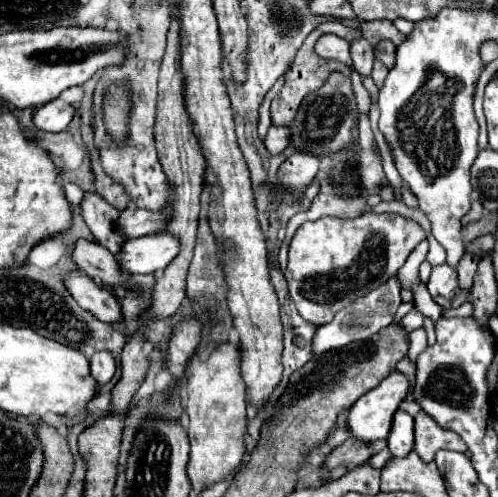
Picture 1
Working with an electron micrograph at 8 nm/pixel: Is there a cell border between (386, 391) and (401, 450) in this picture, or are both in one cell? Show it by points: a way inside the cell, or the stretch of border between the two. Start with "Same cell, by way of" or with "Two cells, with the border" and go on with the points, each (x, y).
Two cells, with the border (387, 438), (391, 429), (392, 417), (395, 415), (395, 412), (399, 409)

